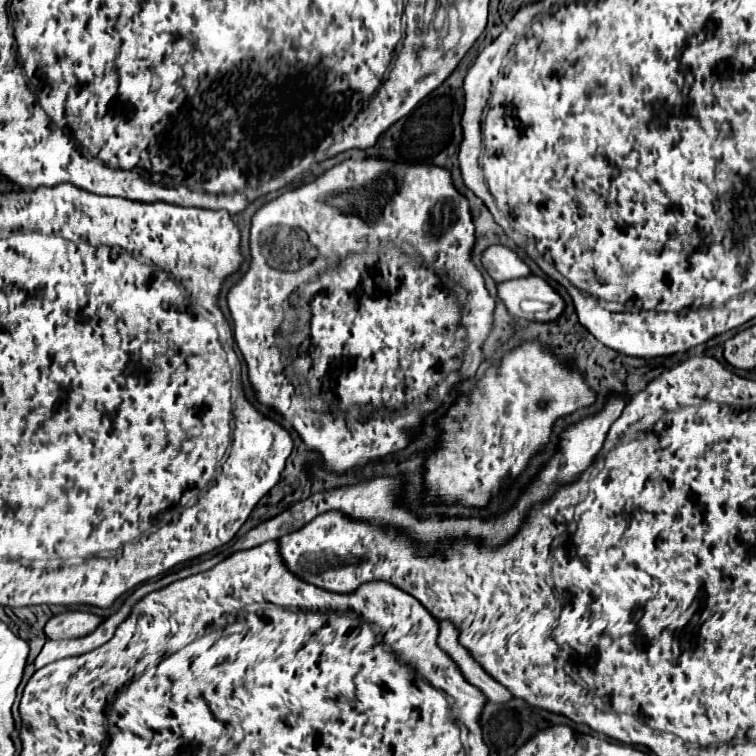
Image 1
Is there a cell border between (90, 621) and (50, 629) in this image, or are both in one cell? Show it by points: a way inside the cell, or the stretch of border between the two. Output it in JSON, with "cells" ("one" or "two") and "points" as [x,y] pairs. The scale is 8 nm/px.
{"cells":"one","points":[[61,635]]}

